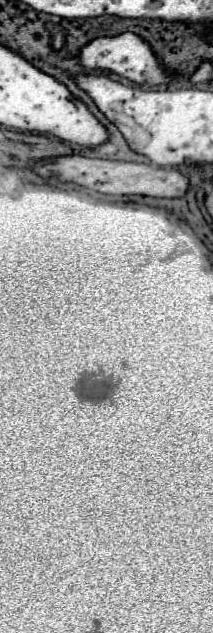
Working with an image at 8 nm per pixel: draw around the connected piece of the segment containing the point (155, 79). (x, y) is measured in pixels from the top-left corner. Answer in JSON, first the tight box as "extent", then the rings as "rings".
{"extent":[80,33,174,85],"rings":[[[122,33],[122,35],[116,35],[116,37],[98,37],[98,39],[90,41],[88,45],[82,47],[80,61],[82,61],[84,67],[106,69],[106,71],[118,73],[118,75],[122,75],[128,81],[134,81],[138,85],[142,85],[142,83],[160,85],[160,83],[174,81],[174,77],[166,75],[164,69],[158,65],[158,59],[152,53],[150,45],[144,39],[140,39],[138,35],[134,35],[134,33]]]}

